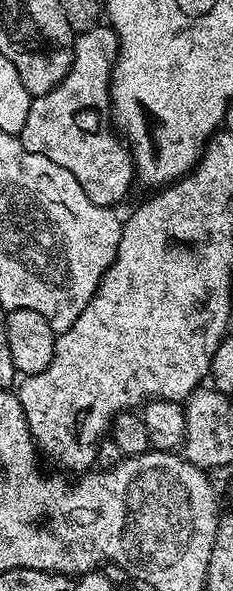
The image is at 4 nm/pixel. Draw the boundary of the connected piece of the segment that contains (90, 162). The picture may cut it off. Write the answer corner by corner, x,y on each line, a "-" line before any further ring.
99,24
87,32
76,35
73,40
73,63
63,76
63,80
51,92
39,94
33,98
31,108
27,112
27,124
23,124
19,135
23,148
27,152
35,152
39,156
47,156
59,168
67,168
75,180
87,192
94,206
116,207
116,202
125,198
129,185
134,185
135,171
133,156
119,135
111,121
111,107
109,105
109,81
113,75
113,66
117,63
117,33
108,24

